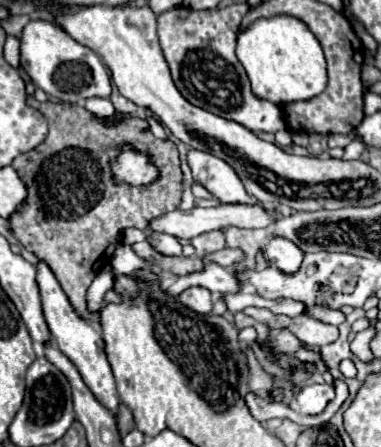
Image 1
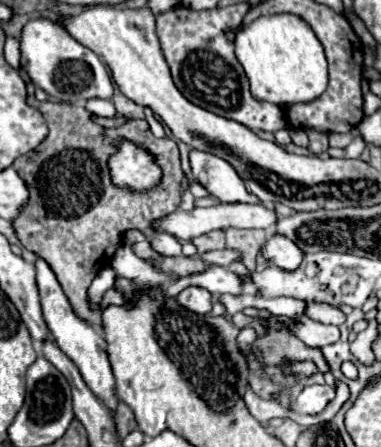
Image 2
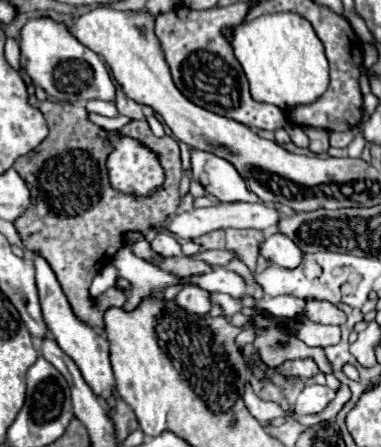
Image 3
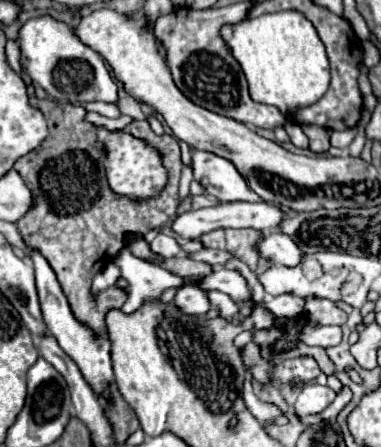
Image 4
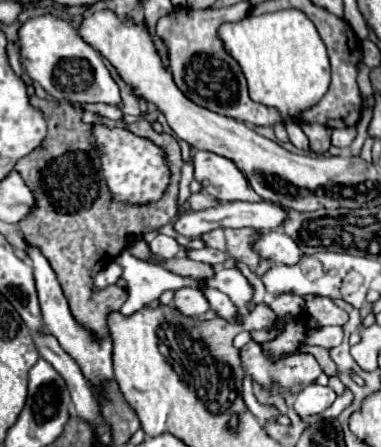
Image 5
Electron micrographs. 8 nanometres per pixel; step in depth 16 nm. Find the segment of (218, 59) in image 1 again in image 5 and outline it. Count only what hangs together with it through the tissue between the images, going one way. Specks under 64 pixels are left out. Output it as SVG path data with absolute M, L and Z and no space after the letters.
M238 2L228 8L208 8L208 10L192 10L192 8L176 8L174 12L162 16L156 24L156 34L168 46L170 72L174 76L176 86L182 90L186 98L194 104L208 108L216 114L240 120L248 126L268 126L284 124L284 118L276 108L268 108L250 100L246 78L238 66L238 62L226 52L224 42L218 38L218 28L224 22L238 22L248 16L250 2Z

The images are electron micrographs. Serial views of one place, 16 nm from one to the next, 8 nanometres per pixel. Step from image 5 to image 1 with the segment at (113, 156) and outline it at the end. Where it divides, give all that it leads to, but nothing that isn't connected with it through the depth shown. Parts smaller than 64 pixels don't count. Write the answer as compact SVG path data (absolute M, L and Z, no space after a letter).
M124 146L124 152L112 162L112 170L118 182L144 186L156 180L156 168L142 152L136 152L132 146Z

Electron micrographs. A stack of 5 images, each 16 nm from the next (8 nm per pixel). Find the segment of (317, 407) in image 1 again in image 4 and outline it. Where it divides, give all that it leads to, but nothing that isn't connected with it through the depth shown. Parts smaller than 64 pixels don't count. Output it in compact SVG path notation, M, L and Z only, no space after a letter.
M308 384L304 386L304 390L300 392L294 410L298 416L306 416L306 414L318 414L322 412L332 400L336 398L336 392L328 386L318 386L318 384Z

